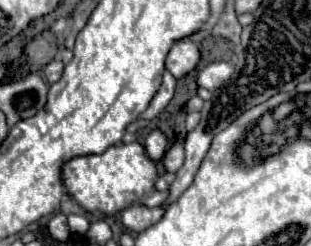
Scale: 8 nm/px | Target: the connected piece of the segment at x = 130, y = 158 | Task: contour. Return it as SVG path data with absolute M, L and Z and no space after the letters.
M118 143L108 147L100 155L84 155L84 157L74 157L62 167L62 183L72 195L78 205L82 205L88 213L116 213L128 207L134 201L140 201L144 195L148 195L154 189L156 181L156 165L154 161L146 155L144 147L136 143Z

